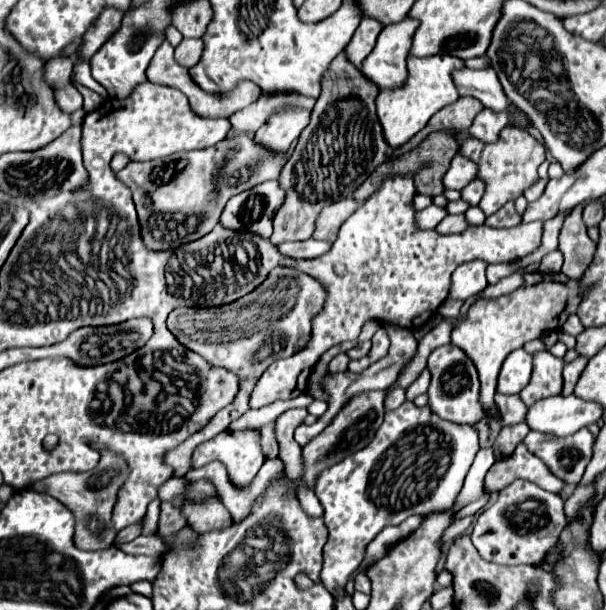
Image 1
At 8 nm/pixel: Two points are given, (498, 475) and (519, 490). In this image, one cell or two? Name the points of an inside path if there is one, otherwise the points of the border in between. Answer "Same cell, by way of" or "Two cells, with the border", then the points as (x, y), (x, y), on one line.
Two cells, with the border (495, 494), (504, 489), (506, 485), (513, 483), (516, 479), (531, 481), (542, 489), (560, 494)

